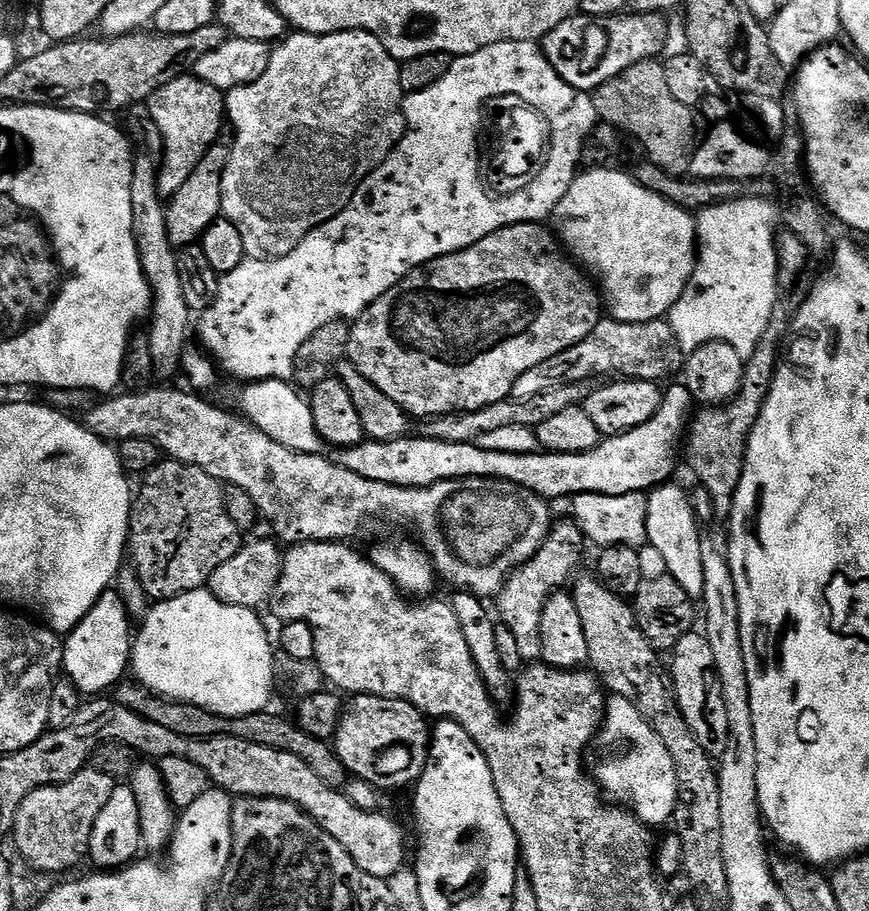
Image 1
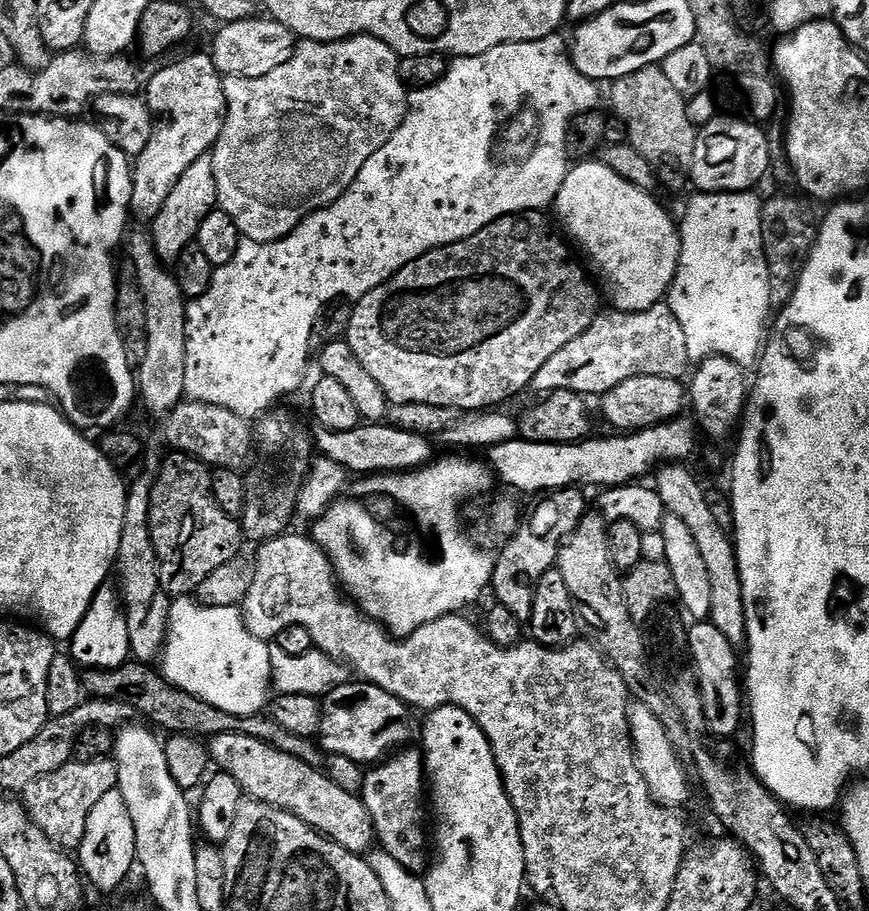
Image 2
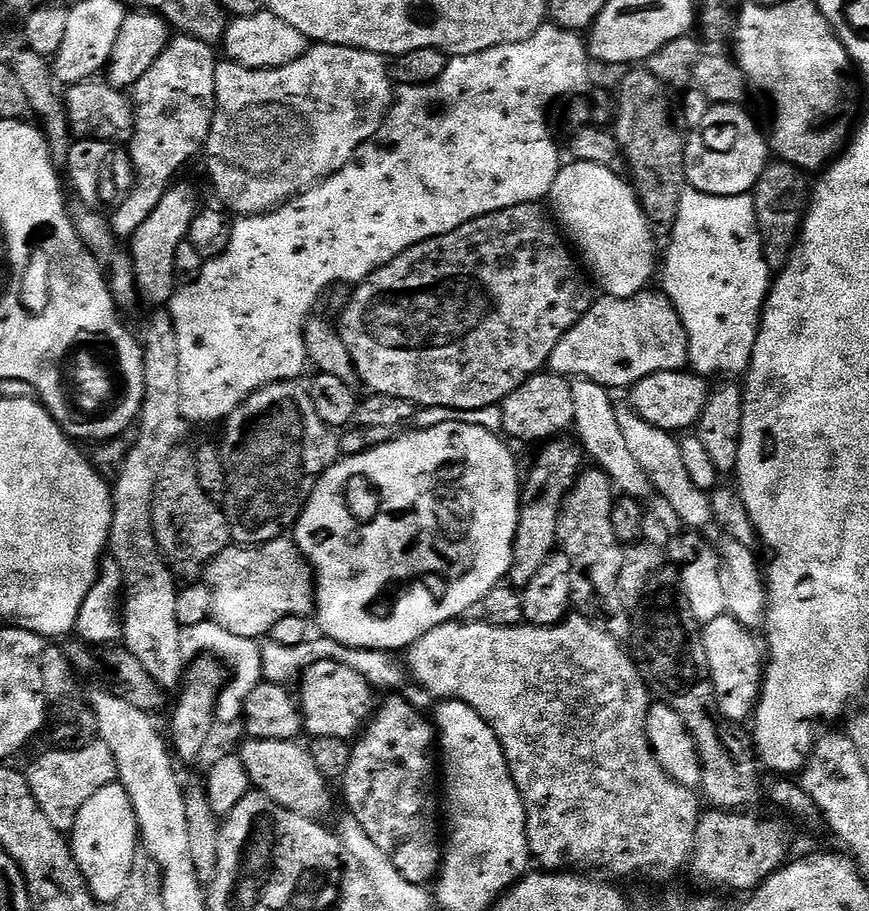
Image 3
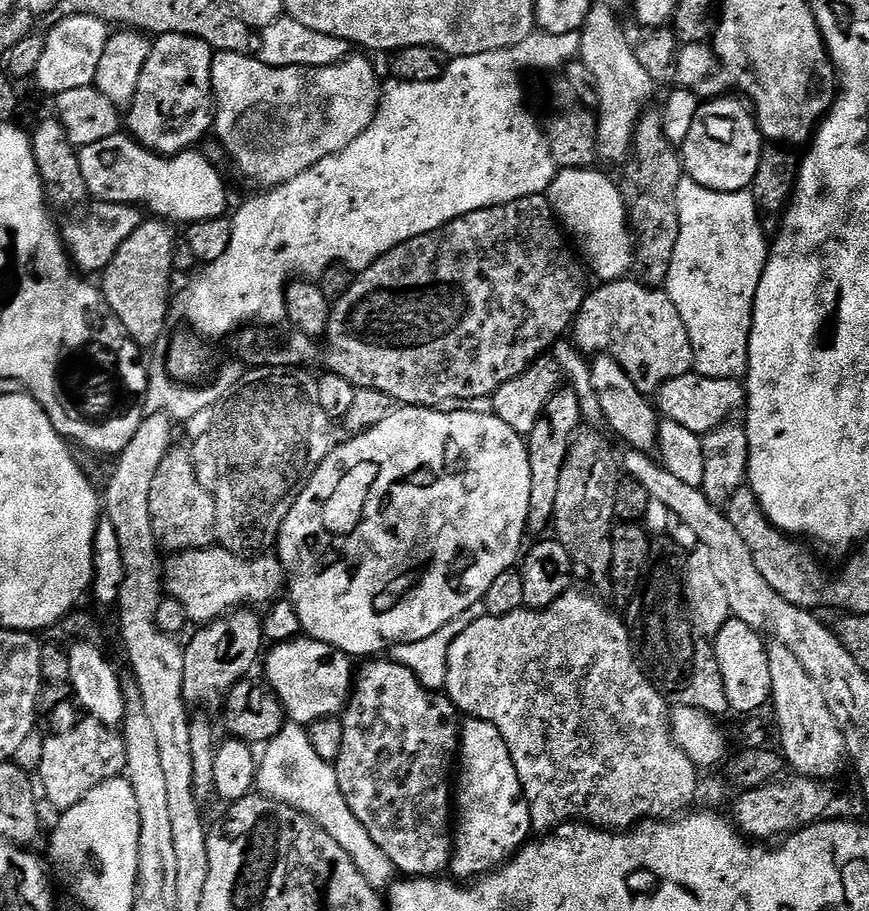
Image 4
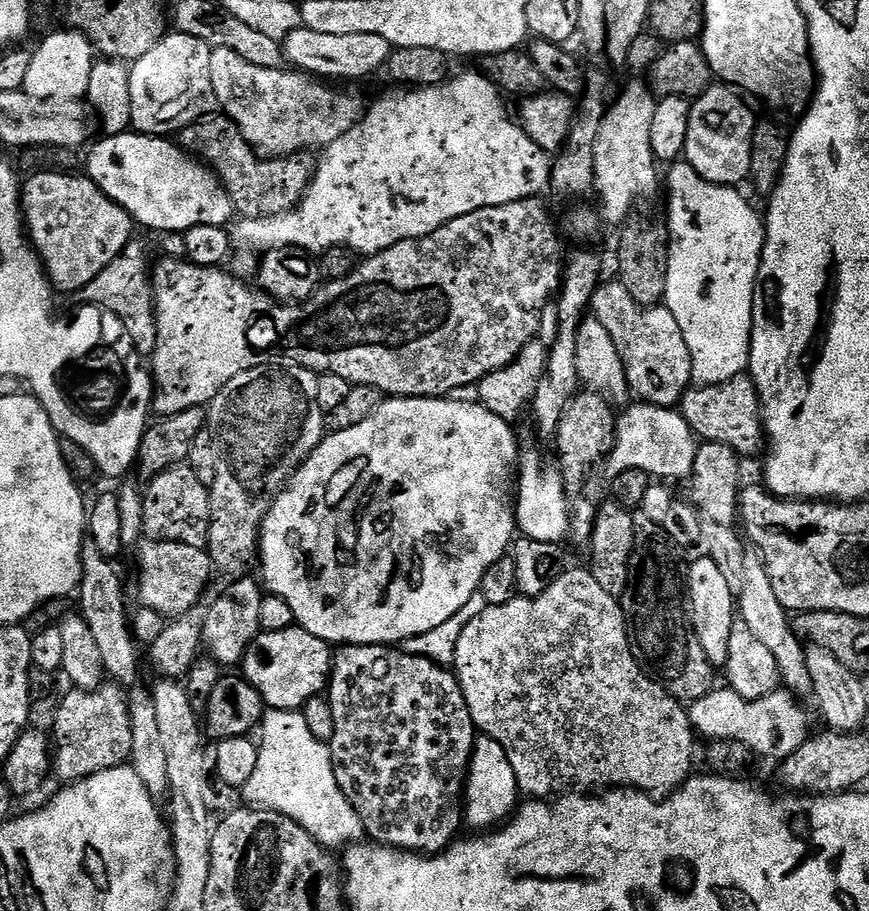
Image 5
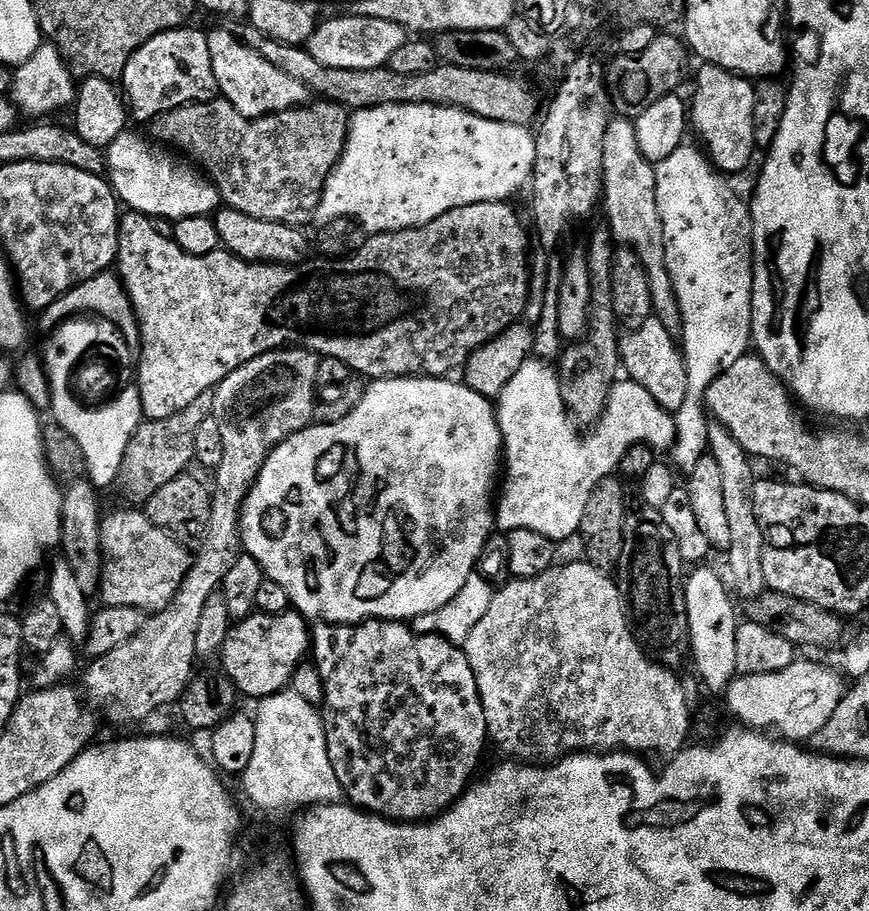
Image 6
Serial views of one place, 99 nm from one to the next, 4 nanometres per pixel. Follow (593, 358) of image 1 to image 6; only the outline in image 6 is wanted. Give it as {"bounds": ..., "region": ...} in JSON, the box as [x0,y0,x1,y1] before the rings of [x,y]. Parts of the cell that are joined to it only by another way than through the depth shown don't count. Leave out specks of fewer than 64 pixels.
{"bounds":[620,320,688,414],"region":[[[647,320],[641,328],[631,329],[621,339],[620,363],[627,379],[642,386],[642,390],[648,391],[650,398],[654,398],[654,402],[658,402],[658,406],[665,412],[675,414],[682,409],[686,400],[688,376],[684,353],[673,333],[668,332],[660,320]]]}

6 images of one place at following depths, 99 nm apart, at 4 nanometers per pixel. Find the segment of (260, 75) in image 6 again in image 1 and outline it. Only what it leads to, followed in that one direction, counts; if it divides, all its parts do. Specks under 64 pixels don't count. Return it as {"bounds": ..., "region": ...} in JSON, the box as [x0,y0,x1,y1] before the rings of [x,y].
{"bounds":[220,31,406,260],"region":[[[293,31],[272,48],[272,57],[262,78],[228,91],[226,116],[230,121],[230,128],[236,131],[236,141],[231,141],[228,161],[224,163],[224,172],[220,175],[222,194],[220,211],[223,219],[234,222],[234,226],[238,226],[238,234],[242,234],[245,257],[254,260],[273,260],[290,254],[290,250],[294,250],[294,246],[298,246],[298,242],[302,242],[306,234],[310,234],[315,228],[337,216],[350,202],[350,198],[354,198],[360,183],[393,152],[406,131],[404,115],[406,93],[400,81],[401,65],[401,61],[394,59],[386,50],[386,46],[382,46],[379,38],[369,32],[335,32],[325,36],[315,36],[309,32]]]}

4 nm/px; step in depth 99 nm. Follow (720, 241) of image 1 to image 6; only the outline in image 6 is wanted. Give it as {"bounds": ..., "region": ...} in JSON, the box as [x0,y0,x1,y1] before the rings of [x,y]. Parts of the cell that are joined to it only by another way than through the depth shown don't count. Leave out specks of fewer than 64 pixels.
{"bounds":[655,146,754,475],"region":[[[682,146],[670,154],[662,163],[655,165],[656,197],[658,198],[658,218],[662,222],[666,266],[674,294],[680,307],[682,325],[682,351],[686,366],[687,392],[682,409],[674,414],[675,442],[670,449],[673,467],[683,475],[694,472],[698,461],[707,455],[709,444],[710,418],[704,405],[706,390],[738,358],[749,355],[754,340],[752,318],[754,315],[754,265],[749,245],[740,237],[736,220],[728,209],[728,200],[722,189],[716,185],[717,173],[705,155],[697,148]]]}

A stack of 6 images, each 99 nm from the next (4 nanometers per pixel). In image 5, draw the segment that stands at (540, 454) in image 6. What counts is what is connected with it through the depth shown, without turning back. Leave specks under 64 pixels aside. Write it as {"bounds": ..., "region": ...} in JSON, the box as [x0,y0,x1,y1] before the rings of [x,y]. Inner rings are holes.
{"bounds":[516,402,697,544],"region":[[[632,402],[619,413],[616,421],[616,444],[606,461],[606,468],[612,474],[637,468],[648,473],[649,477],[659,478],[664,482],[687,481],[694,470],[697,447],[696,433],[676,408],[659,408],[656,404]],[[528,448],[518,456],[518,499],[516,500],[516,526],[527,539],[538,542],[554,542],[560,544],[563,536],[570,532],[570,513],[568,511],[568,495],[564,489],[564,478],[559,467],[544,468],[544,460],[536,448]]]}

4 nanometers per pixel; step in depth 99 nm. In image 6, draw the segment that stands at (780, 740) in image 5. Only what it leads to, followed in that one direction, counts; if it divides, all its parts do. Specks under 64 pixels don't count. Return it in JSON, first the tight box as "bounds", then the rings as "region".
{"bounds":[726,658,845,742],"region":[[[800,658],[796,663],[786,666],[786,670],[778,670],[774,674],[737,675],[726,689],[726,697],[728,696],[729,710],[740,719],[737,721],[743,727],[767,730],[789,742],[808,742],[814,734],[818,734],[818,730],[822,730],[822,726],[826,726],[826,722],[830,722],[830,714],[834,714],[845,691],[845,677],[835,667],[827,668],[824,664]]]}

